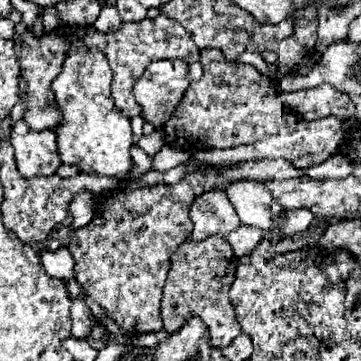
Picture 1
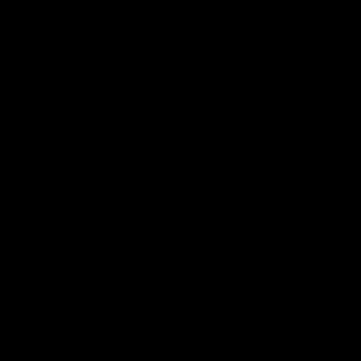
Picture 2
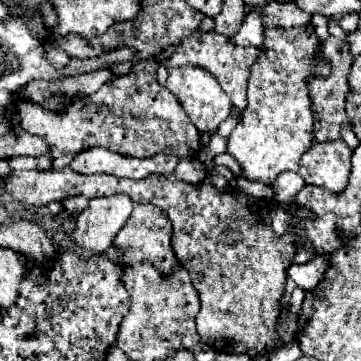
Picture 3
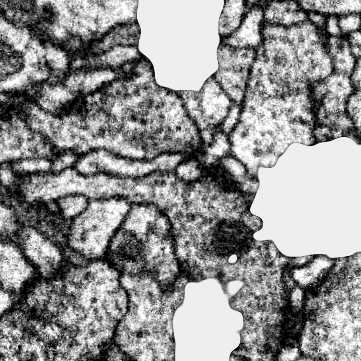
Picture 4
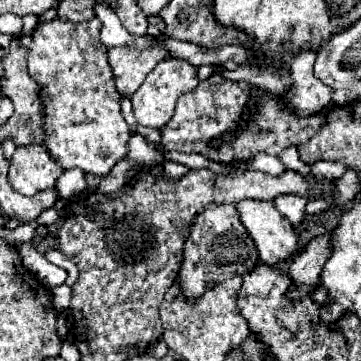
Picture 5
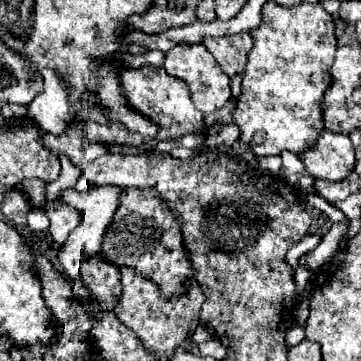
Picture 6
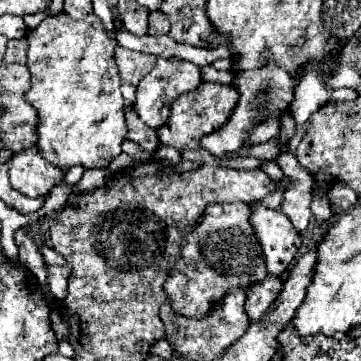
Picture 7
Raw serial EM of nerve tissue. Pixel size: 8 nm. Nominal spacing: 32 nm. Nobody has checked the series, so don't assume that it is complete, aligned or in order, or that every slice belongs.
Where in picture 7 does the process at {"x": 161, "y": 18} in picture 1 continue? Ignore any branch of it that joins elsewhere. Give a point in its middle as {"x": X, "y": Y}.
{"x": 133, "y": 66}

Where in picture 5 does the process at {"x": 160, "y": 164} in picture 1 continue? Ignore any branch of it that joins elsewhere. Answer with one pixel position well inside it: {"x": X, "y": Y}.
{"x": 171, "y": 170}

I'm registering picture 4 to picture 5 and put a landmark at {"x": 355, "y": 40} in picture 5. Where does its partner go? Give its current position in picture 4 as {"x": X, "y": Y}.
{"x": 5, "y": 40}

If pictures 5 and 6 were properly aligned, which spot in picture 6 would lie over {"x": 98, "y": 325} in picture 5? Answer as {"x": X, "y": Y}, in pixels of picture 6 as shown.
{"x": 265, "y": 310}

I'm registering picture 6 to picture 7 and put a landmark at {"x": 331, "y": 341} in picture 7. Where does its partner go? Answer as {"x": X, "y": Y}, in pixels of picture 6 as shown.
{"x": 26, "y": 356}

